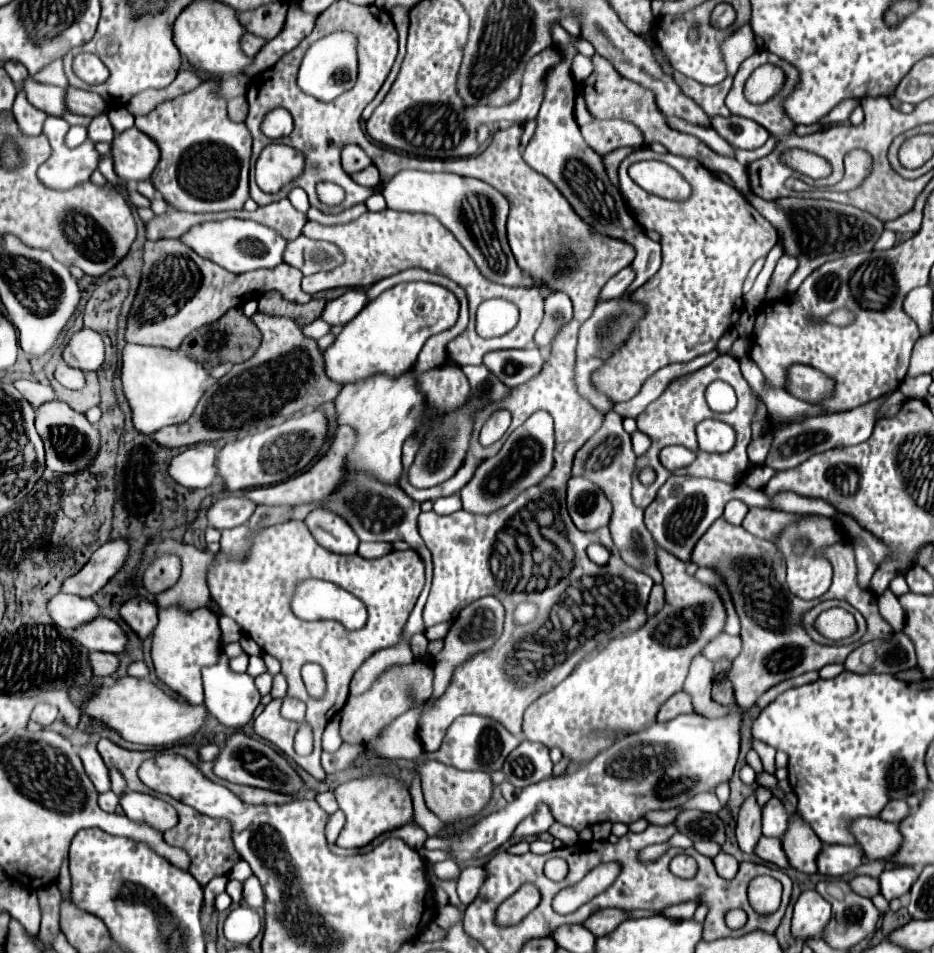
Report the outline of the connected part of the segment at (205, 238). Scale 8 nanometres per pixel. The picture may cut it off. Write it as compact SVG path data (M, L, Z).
M224 219L224 221L208 221L202 225L194 225L186 231L180 241L196 251L200 257L214 261L230 273L244 273L256 269L274 269L282 263L282 253L286 249L286 241L272 229L244 219Z

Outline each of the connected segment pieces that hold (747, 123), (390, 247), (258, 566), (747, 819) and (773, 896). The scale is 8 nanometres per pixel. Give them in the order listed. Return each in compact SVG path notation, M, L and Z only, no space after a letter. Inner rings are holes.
M738 115L712 117L712 127L736 149L758 149L770 137L762 125Z
M366 211L362 217L358 217L356 221L350 221L346 225L320 225L314 221L308 221L302 229L302 235L310 237L310 239L320 239L320 241L330 241L334 245L338 245L344 255L346 261L344 265L336 267L334 271L328 273L316 273L310 277L302 279L302 289L308 295L316 295L320 291L326 289L334 289L334 287L370 287L376 281L396 275L404 269L410 267L422 267L426 271L432 273L440 273L444 277L450 277L452 281L456 281L462 289L465 290L469 305L469 324L466 331L462 331L458 337L454 337L448 343L448 357L452 361L456 361L458 365L474 365L474 363L482 363L482 355L488 351L496 351L496 349L523 349L528 347L528 335L534 337L538 325L542 323L544 317L544 299L540 291L535 288L526 287L506 287L497 283L490 283L487 278L476 269L474 261L466 250L460 245L458 240L438 221L432 219L432 215L424 215L424 213L404 213L404 211ZM500 297L500 299L508 299L510 303L514 303L520 311L520 319L518 325L508 331L506 335L494 337L494 339L482 339L476 331L474 331L474 315L476 309L485 299Z
M288 521L284 525L268 527L262 533L252 535L252 549L242 559L226 559L216 555L212 567L208 569L208 587L212 593L212 601L220 607L222 615L232 617L238 625L242 625L244 633L250 635L264 653L276 657L282 665L282 675L288 681L290 697L296 697L306 703L306 723L312 727L314 749L310 755L300 757L294 751L294 735L298 731L296 721L288 721L280 715L282 699L272 699L264 711L254 719L254 731L262 739L276 745L282 753L292 757L302 769L306 769L312 777L322 781L326 777L320 765L320 735L326 723L336 715L348 697L348 685L358 667L378 649L398 645L404 633L404 625L408 621L410 611L416 605L416 599L424 587L424 563L420 563L418 553L408 551L390 551L380 559L364 559L359 555L336 555L328 549L320 547L304 521ZM304 579L324 579L332 581L346 591L354 593L360 601L364 601L368 612L366 625L362 629L349 631L338 621L302 621L292 609L292 591ZM304 663L318 663L326 673L326 697L322 701L310 699L306 687L300 677L300 667Z
M750 795L744 799L740 813L738 813L738 827L736 827L736 839L742 851L752 853L756 841L762 835L762 809L756 803L756 797Z
M756 877L748 887L748 899L756 913L770 915L780 907L782 883L774 877Z

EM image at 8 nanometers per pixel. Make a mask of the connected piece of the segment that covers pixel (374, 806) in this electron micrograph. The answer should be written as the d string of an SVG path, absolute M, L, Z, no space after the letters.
M368 773L336 787L336 799L346 815L346 827L338 837L338 847L364 847L378 835L402 825L418 825L414 819L412 797L402 779L388 773Z

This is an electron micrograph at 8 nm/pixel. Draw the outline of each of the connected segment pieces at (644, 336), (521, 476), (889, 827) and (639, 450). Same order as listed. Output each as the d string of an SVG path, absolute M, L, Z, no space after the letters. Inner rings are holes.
M640 151L626 157L618 173L620 191L624 193L632 213L636 213L636 221L644 229L660 233L662 264L652 279L630 293L634 301L644 303L646 307L642 323L638 323L616 353L612 353L602 367L590 375L596 391L606 395L612 403L632 399L640 391L642 383L663 366L686 363L716 349L718 339L744 311L742 283L748 269L756 259L766 257L774 239L778 239L774 227L764 221L760 213L748 213L750 203L738 189L712 177L712 173L694 159ZM644 159L666 161L672 169L682 173L682 177L692 185L690 197L686 201L670 201L640 189L628 177L628 167L632 161Z
M536 411L518 429L510 433L500 453L484 463L484 471L476 471L474 477L461 489L459 495L463 510L476 515L490 515L506 507L522 491L538 485L552 471L554 465L552 451L554 451L552 417L548 411ZM520 441L530 441L530 445L517 445Z
M858 817L850 825L850 833L856 837L866 859L888 859L902 843L898 825L884 823L878 817Z
M634 431L632 433L632 447L634 447L636 455L644 455L648 445L650 445L650 439L642 431Z

